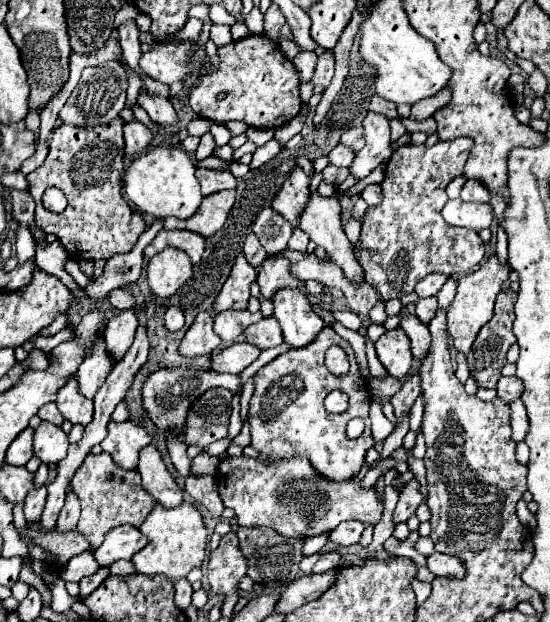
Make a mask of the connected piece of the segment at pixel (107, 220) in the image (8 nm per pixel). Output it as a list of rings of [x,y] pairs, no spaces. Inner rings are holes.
[[[122,118],[102,124],[102,128],[74,128],[74,124],[60,124],[50,140],[48,158],[40,168],[26,176],[28,192],[36,202],[36,224],[44,234],[54,234],[68,256],[80,260],[108,260],[114,254],[130,252],[138,236],[146,230],[140,212],[132,210],[122,198],[122,172],[124,172],[124,138]],[[56,186],[68,198],[68,208],[62,214],[52,214],[42,206],[46,188]]]

